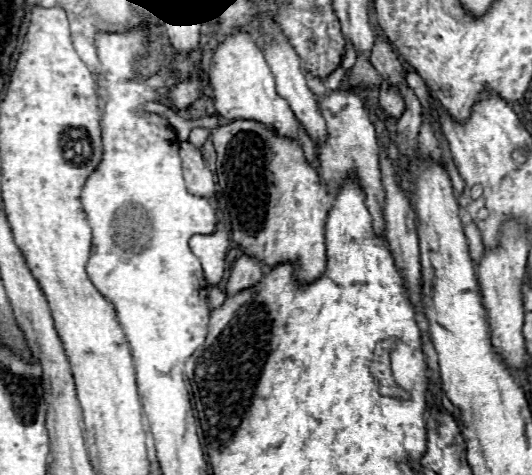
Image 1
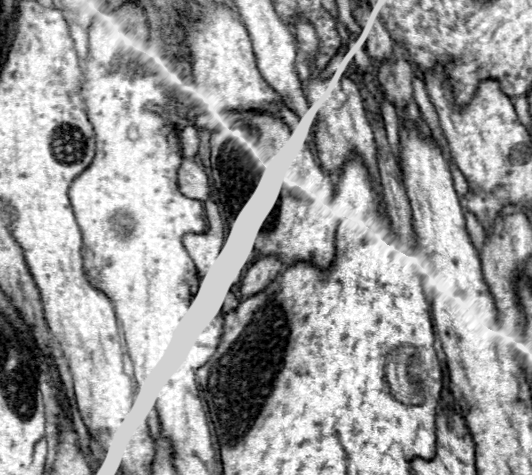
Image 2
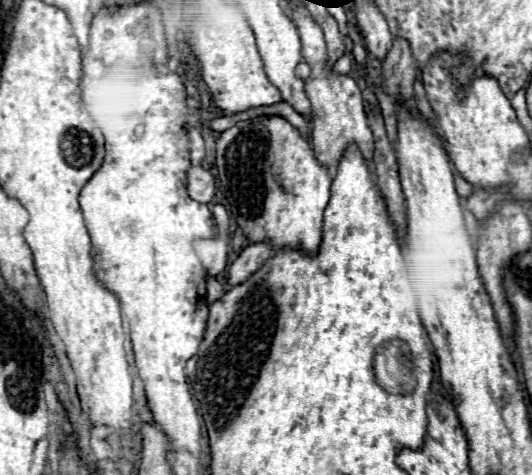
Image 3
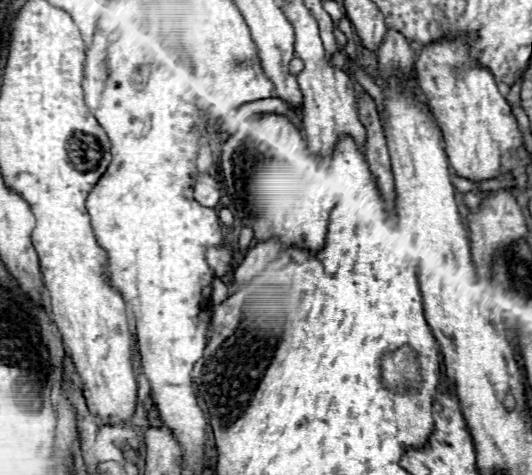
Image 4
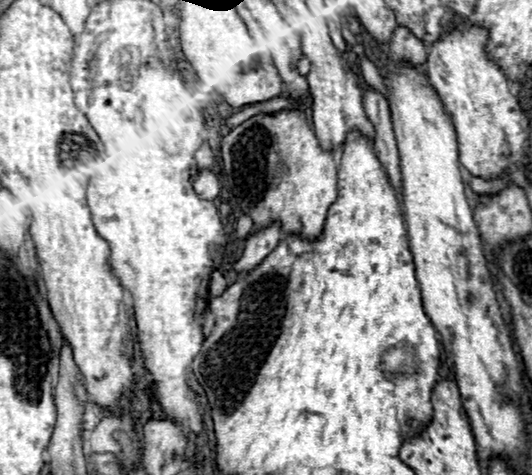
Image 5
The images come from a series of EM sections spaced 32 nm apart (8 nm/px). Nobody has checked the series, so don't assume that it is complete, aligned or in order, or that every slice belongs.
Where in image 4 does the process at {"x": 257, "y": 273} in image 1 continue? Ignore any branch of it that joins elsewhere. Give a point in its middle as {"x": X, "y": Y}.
{"x": 262, "y": 254}

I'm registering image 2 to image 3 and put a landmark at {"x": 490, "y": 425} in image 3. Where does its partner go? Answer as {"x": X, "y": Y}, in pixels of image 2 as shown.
{"x": 498, "y": 430}

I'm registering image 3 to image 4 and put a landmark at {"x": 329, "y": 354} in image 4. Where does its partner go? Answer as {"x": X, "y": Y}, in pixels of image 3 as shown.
{"x": 323, "y": 350}

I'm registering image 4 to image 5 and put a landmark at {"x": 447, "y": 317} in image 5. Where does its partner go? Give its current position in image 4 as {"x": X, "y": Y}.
{"x": 448, "y": 324}

